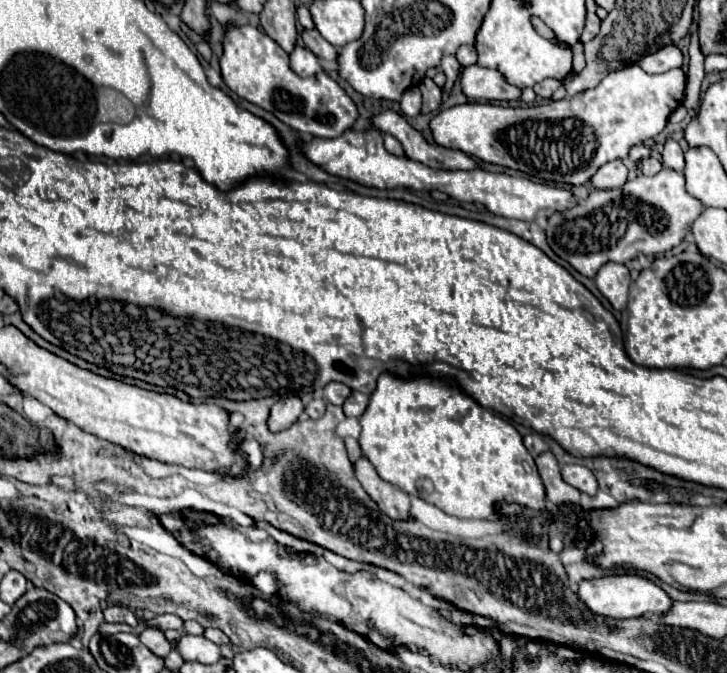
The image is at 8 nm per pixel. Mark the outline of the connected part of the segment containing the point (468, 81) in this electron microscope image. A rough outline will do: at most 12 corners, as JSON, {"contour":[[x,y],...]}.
{"contour":[[497,69],[461,71],[471,101],[515,101],[521,89]]}

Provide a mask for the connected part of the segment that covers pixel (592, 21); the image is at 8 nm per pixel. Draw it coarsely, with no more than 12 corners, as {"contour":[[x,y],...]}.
{"contour":[[595,13],[587,15],[581,41],[595,39],[599,33],[599,19]]}

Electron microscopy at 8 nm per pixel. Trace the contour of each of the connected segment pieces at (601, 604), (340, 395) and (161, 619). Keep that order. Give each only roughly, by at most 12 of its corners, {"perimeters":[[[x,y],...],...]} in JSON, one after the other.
{"perimeters":[[[639,575],[581,581],[591,613],[611,619],[665,613],[673,603]],[[343,383],[323,387],[325,399],[343,405],[351,389]],[[147,615],[149,625],[161,629],[183,629],[177,615]]]}

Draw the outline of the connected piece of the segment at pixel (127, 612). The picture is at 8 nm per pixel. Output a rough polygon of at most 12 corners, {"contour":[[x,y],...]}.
{"contour":[[123,605],[103,611],[107,623],[127,623],[137,627],[137,617]]}

